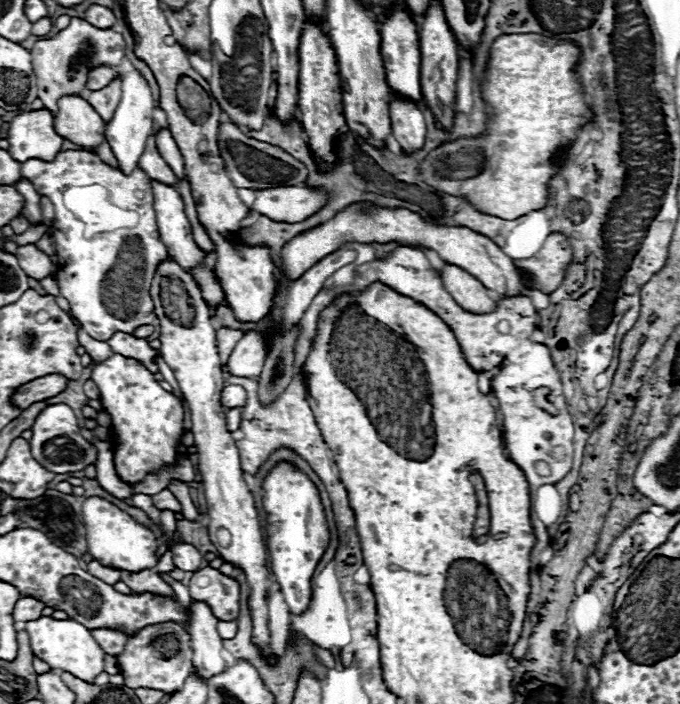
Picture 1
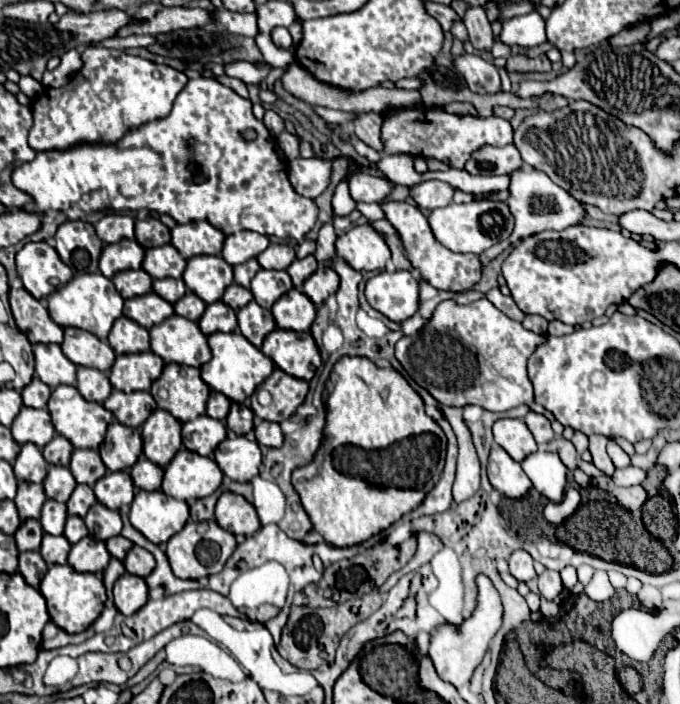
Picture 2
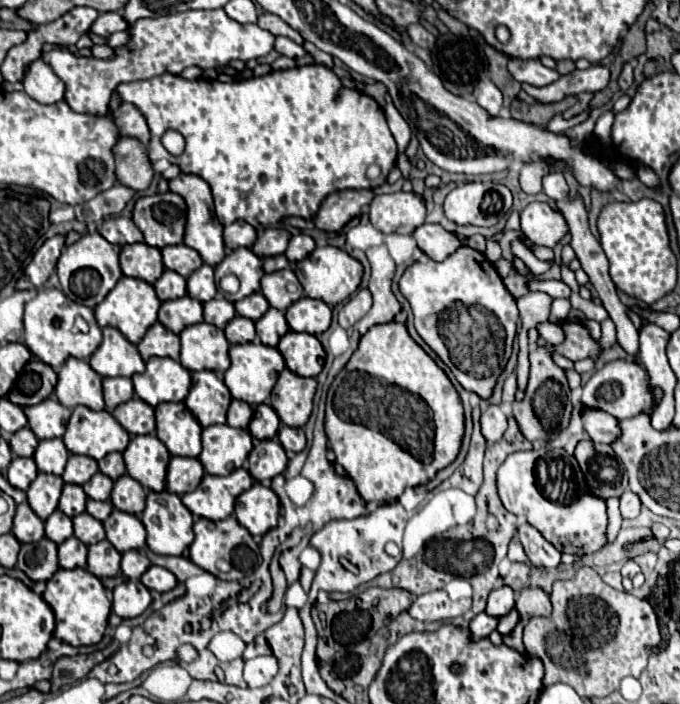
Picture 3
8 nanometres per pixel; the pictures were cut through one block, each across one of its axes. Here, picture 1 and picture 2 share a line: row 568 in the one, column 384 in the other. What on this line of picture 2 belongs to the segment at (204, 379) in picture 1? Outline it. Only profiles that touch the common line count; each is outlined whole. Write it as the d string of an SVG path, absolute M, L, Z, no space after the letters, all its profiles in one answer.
M354 226L336 240L336 256L354 270L384 270L390 260L390 250L384 238L370 226Z

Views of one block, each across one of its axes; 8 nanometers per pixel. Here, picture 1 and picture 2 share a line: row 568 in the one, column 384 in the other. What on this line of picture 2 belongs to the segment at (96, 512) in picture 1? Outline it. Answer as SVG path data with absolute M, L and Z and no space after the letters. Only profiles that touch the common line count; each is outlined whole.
M408 108L390 112L384 116L382 126L382 142L386 154L412 154L412 156L428 156L440 162L446 162L452 168L462 170L466 158L480 146L506 146L512 144L512 126L504 118L490 116L480 120L476 116L454 116L444 110L432 108Z

